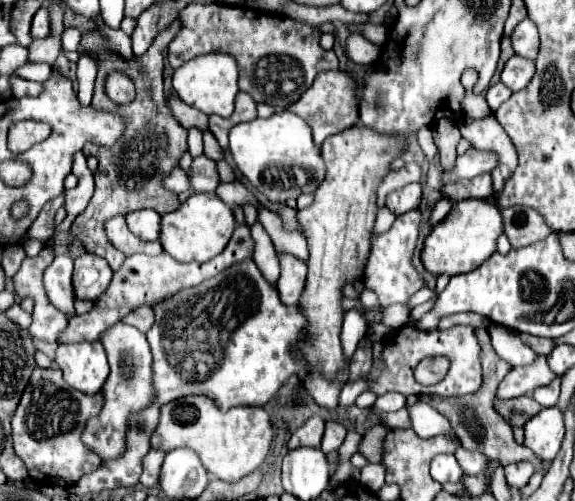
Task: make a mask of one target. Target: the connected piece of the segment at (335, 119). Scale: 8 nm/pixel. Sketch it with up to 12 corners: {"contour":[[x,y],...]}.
{"contour":[[321,71],[287,107],[317,147],[359,123],[349,73]]}

